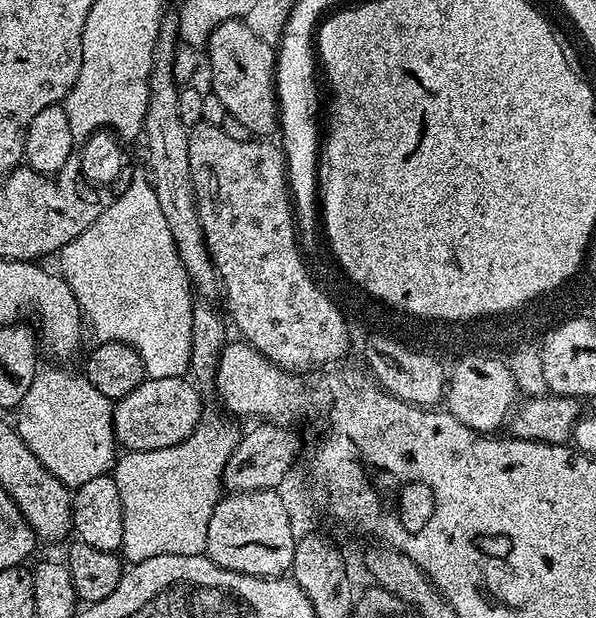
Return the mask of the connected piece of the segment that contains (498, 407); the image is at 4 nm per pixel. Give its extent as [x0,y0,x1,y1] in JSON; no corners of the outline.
[446,353,518,433]

